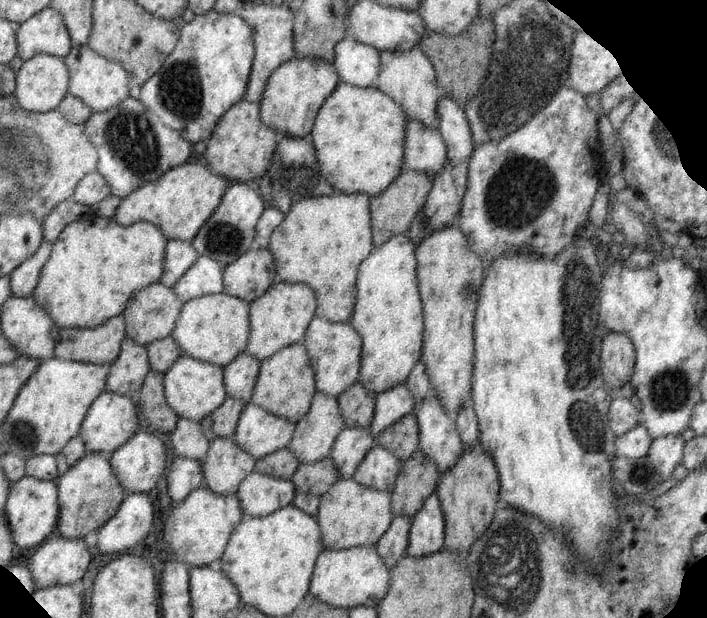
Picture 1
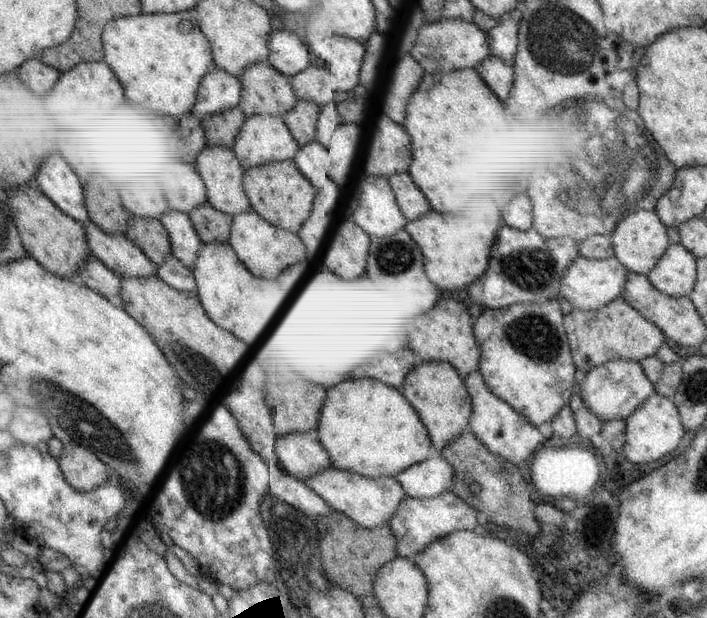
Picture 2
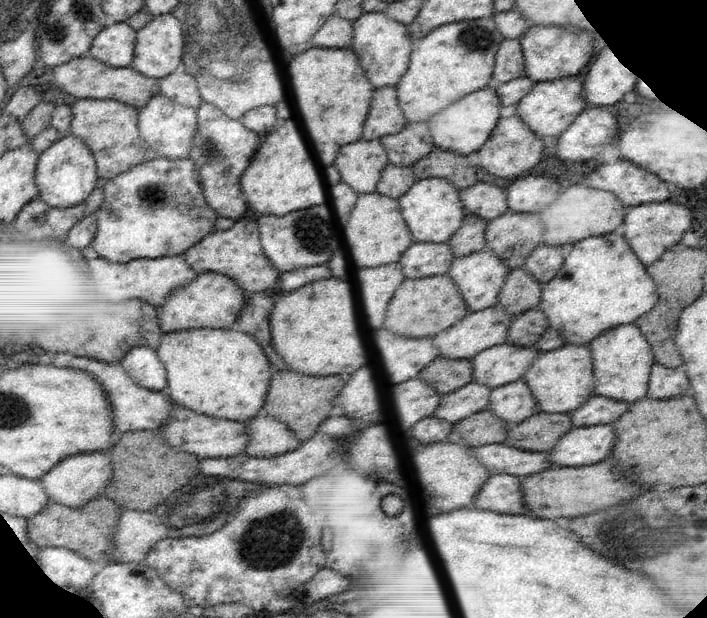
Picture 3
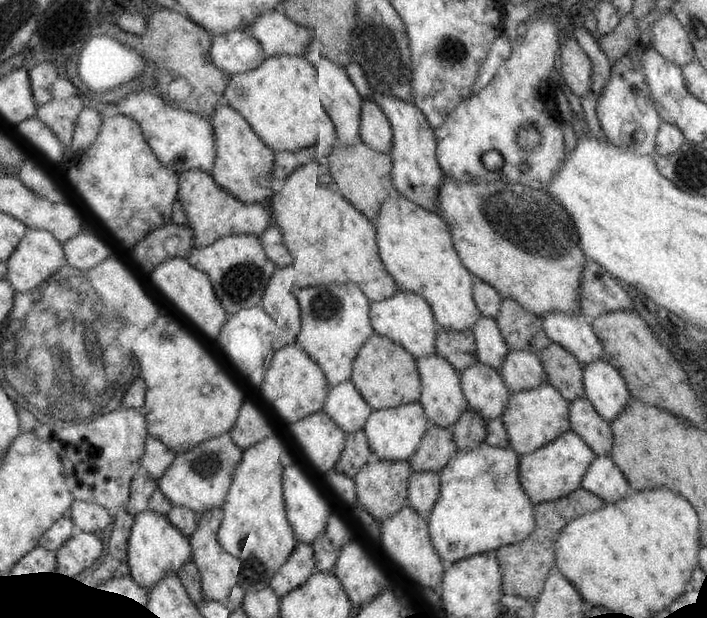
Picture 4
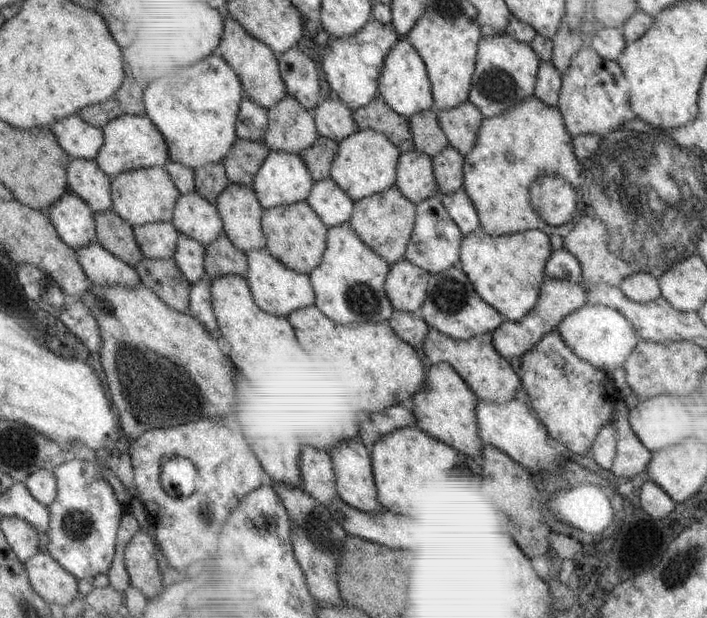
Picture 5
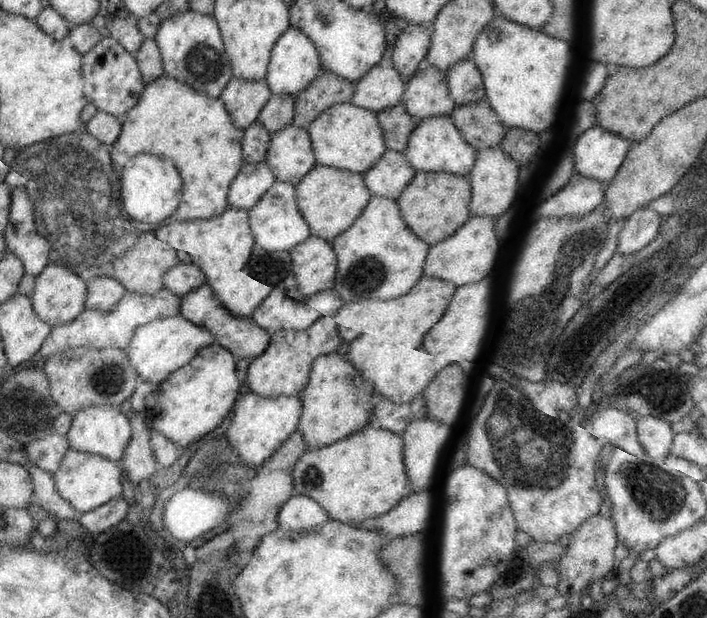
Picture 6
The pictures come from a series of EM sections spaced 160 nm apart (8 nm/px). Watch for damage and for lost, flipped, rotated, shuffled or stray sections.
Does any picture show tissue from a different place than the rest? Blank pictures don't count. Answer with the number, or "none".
none

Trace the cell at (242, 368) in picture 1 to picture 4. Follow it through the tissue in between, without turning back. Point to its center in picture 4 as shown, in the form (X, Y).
(342, 403)

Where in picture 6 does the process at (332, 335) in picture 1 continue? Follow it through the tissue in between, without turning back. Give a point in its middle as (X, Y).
(464, 258)

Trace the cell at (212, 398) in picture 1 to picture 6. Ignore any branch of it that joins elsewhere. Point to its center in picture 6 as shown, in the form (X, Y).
(346, 138)

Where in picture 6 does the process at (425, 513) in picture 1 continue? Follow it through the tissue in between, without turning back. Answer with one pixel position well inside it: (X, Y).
(599, 153)

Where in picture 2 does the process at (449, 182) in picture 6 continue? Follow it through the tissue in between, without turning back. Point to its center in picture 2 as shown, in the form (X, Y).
(279, 192)

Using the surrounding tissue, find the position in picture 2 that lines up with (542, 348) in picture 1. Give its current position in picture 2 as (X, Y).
(132, 410)

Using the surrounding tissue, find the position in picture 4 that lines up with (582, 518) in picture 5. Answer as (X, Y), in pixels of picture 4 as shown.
(126, 56)

